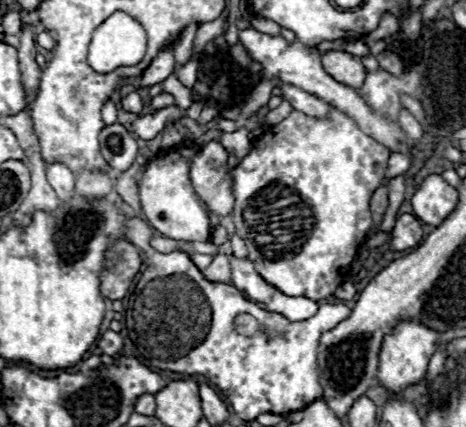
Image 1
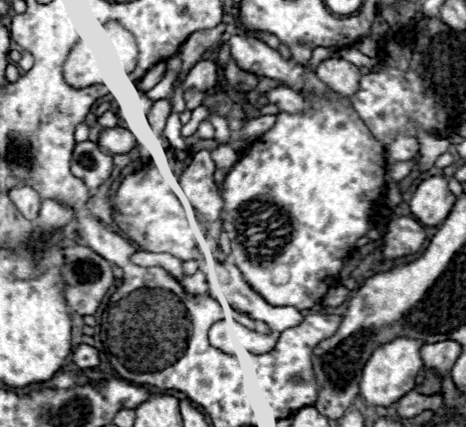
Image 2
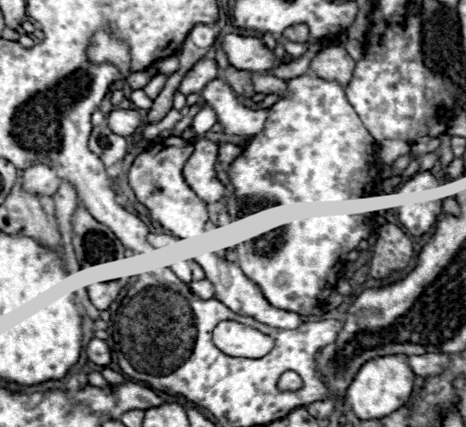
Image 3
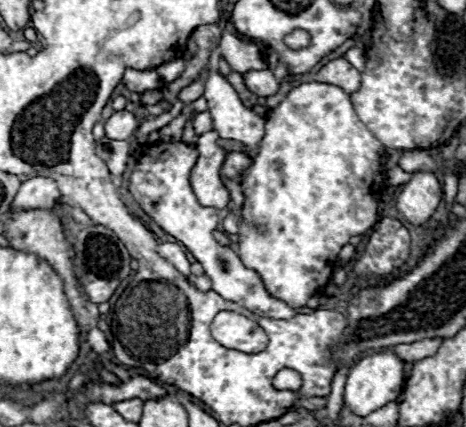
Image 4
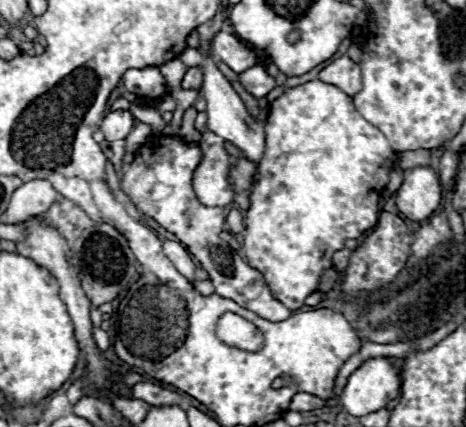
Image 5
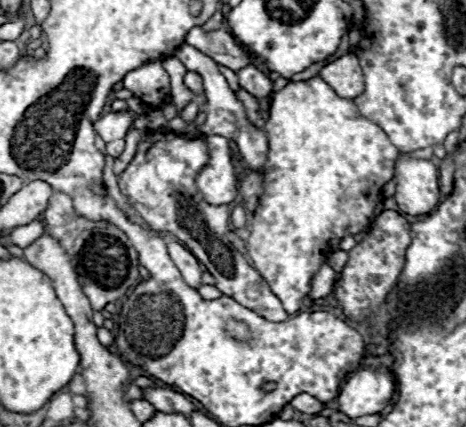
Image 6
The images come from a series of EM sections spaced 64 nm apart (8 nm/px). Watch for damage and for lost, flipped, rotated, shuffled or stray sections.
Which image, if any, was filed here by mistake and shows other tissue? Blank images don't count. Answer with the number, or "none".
none

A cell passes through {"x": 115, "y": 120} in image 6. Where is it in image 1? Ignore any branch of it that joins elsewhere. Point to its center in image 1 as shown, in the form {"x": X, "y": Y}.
{"x": 148, "y": 126}

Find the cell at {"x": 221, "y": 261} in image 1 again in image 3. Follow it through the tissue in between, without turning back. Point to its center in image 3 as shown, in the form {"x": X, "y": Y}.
{"x": 205, "y": 290}

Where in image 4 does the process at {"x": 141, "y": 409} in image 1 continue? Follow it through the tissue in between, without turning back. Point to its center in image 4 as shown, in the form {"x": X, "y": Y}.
{"x": 133, "y": 410}

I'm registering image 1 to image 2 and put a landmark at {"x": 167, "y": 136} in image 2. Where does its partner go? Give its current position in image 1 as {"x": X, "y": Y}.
{"x": 179, "y": 128}

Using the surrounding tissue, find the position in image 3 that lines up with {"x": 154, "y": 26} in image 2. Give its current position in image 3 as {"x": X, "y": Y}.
{"x": 150, "y": 19}

